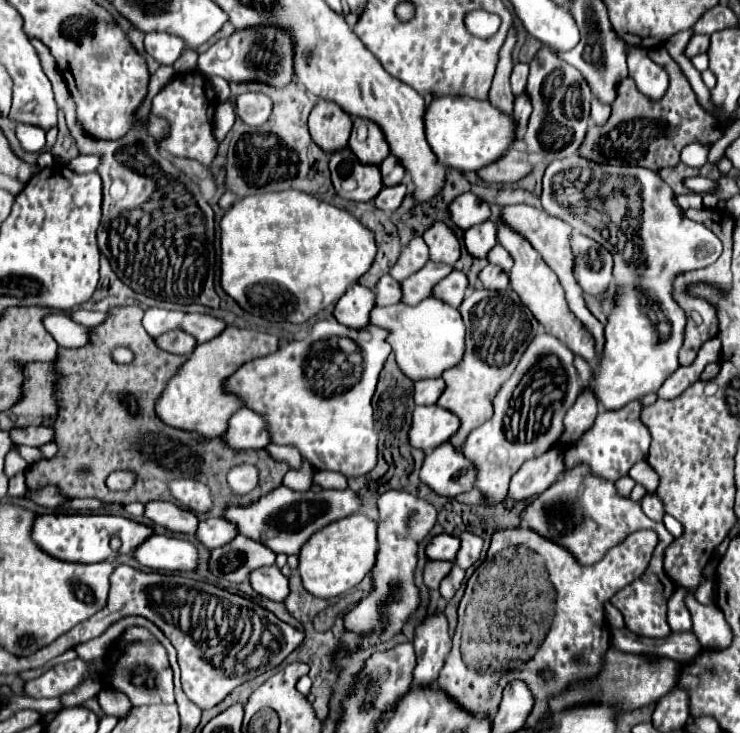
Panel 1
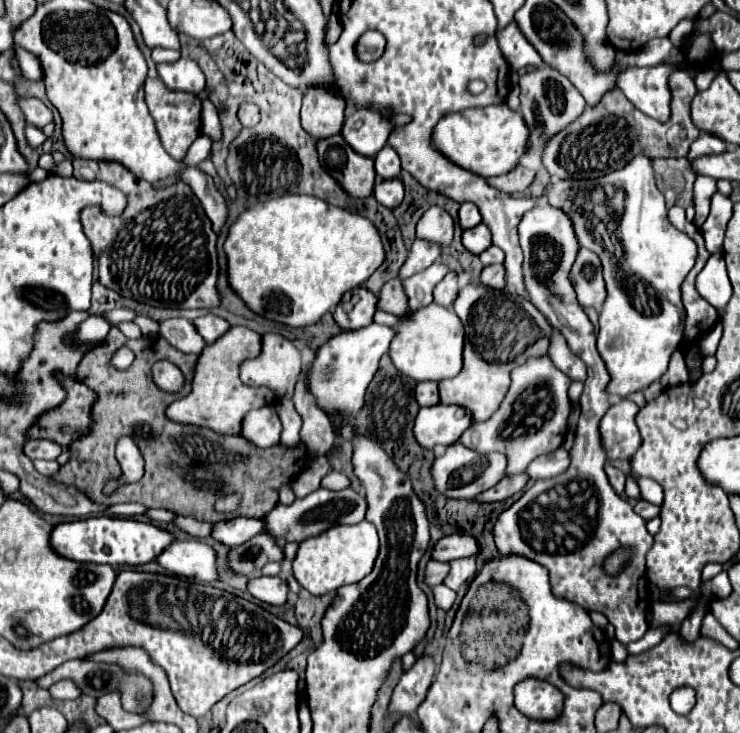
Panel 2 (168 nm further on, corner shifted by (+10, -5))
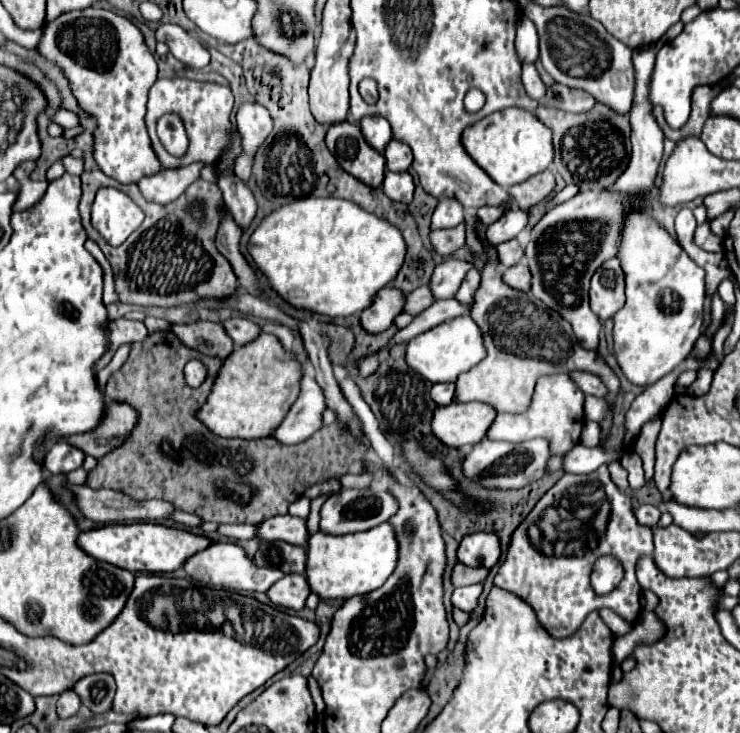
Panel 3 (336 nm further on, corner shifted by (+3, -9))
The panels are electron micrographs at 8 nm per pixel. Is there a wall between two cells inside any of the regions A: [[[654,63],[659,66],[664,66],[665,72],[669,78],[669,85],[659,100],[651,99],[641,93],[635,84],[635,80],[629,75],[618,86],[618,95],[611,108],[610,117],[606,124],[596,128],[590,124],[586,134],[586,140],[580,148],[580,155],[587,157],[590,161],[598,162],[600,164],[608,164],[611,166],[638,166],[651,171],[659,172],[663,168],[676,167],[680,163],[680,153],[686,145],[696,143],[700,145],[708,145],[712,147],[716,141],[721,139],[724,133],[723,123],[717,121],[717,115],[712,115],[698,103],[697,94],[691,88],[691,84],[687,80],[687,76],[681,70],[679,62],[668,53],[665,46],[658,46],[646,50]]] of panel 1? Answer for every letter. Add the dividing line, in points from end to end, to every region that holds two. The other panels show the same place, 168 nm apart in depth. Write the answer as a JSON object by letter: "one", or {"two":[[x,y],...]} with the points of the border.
{"A":"one"}

